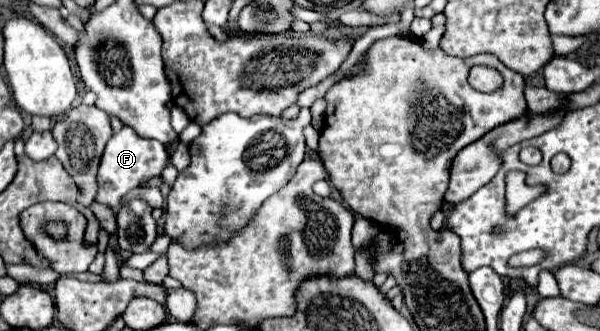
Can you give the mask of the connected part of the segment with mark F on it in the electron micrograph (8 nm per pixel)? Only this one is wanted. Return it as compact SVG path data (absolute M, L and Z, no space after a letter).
M124 124L122 130L114 132L106 144L102 164L98 170L98 184L100 184L98 202L118 210L122 206L122 202L120 202L122 194L126 194L132 188L138 188L140 182L144 182L148 178L160 176L164 166L166 166L166 146L160 144L158 140L148 140L148 138L138 136L134 132L134 128Z

